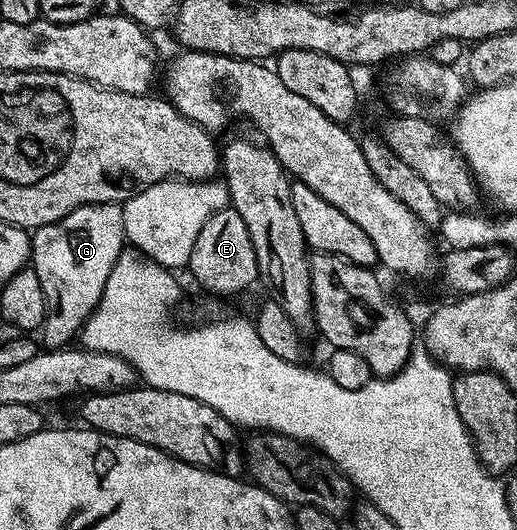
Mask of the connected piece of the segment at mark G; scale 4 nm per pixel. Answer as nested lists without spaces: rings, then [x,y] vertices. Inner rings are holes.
[[[86,203],[67,213],[59,221],[36,228],[31,235],[31,270],[43,285],[46,308],[51,309],[51,317],[46,318],[39,328],[39,343],[44,350],[60,351],[68,348],[69,343],[78,338],[85,322],[99,305],[103,289],[114,269],[115,261],[125,249],[126,237],[123,225],[123,209],[117,203]]]

